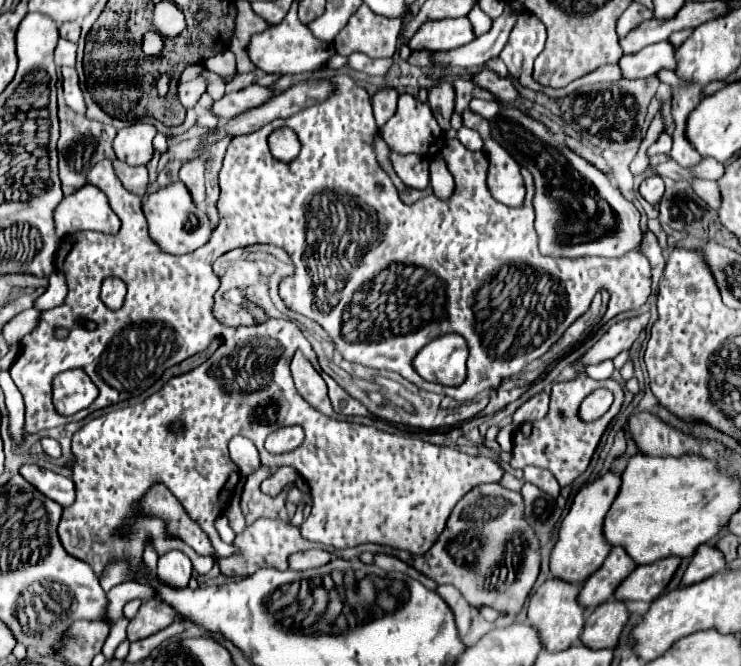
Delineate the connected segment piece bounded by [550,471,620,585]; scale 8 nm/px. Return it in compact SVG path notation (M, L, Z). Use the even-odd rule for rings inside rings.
M608 471L602 477L598 477L596 481L584 485L576 493L576 497L570 505L570 511L560 525L558 541L552 549L550 571L554 577L560 577L560 579L574 583L574 585L580 585L604 563L612 545L604 539L602 525L604 525L604 517L606 517L610 505L614 503L618 491L620 491L620 475L614 471Z

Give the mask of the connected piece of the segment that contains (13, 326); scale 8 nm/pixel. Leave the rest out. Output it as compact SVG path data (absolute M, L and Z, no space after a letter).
M28 309L28 311L22 311L20 315L16 315L6 327L4 327L4 337L10 345L14 343L20 343L20 339L24 335L28 335L40 321L40 311L38 309Z

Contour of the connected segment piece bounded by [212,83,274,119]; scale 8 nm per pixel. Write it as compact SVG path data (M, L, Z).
M248 85L240 91L234 91L234 93L226 93L220 101L214 103L212 111L220 117L220 119L230 119L230 117L236 117L248 109L254 109L258 105L264 105L270 97L274 95L274 89L272 87L262 87L262 85Z

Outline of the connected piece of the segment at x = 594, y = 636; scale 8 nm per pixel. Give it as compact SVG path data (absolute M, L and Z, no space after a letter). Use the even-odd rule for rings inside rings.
M608 599L588 615L580 641L584 645L590 645L590 649L616 647L618 637L628 623L628 617L630 611L626 603L618 599Z

